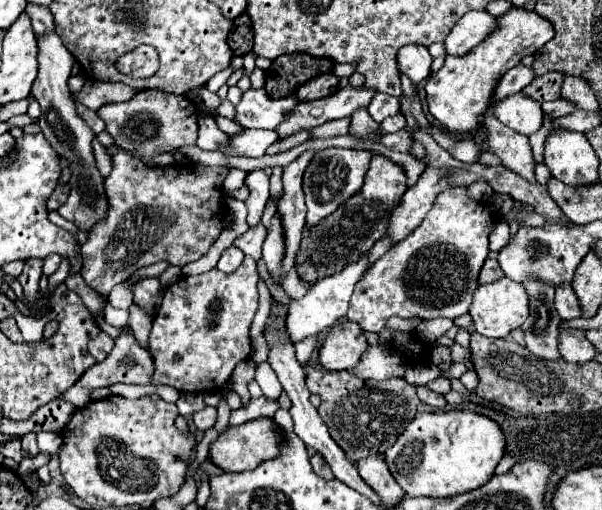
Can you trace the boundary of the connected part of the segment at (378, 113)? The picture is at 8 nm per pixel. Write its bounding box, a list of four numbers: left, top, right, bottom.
[368,93,400,123]

